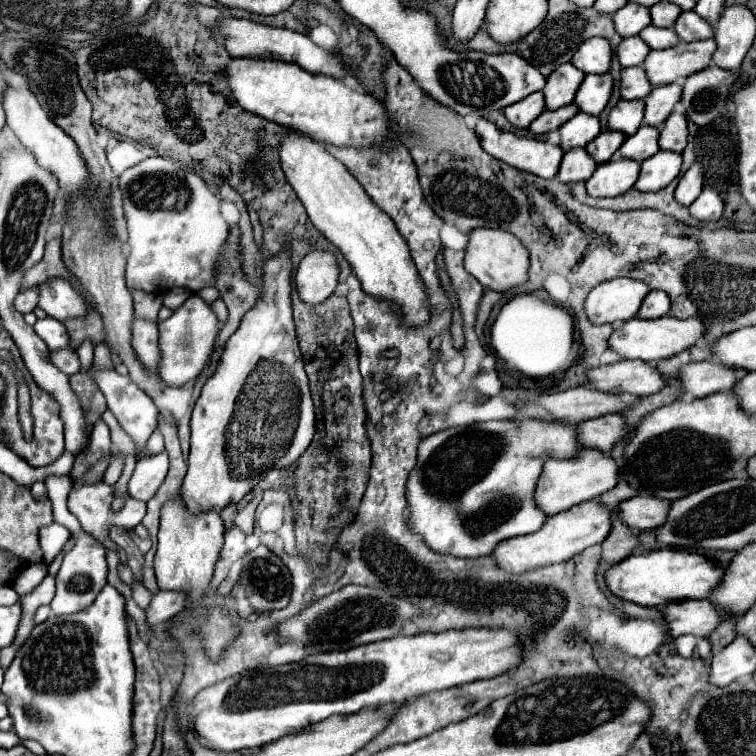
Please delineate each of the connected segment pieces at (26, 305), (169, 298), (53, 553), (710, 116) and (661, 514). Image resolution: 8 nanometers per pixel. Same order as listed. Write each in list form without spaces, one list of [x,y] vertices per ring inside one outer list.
[[[30,288],[26,292],[20,292],[16,296],[16,300],[14,300],[14,308],[18,312],[22,312],[22,314],[32,312],[36,306],[38,306],[38,292],[36,292],[36,288]]]
[[[172,288],[172,290],[168,290],[166,294],[164,294],[164,306],[166,308],[170,308],[170,310],[176,310],[176,308],[180,308],[186,300],[188,300],[188,296],[190,296],[190,292],[186,290],[186,288]]]
[[[56,522],[50,524],[50,526],[40,528],[40,546],[42,546],[42,552],[44,552],[44,564],[46,564],[46,568],[62,552],[64,544],[68,542],[68,538],[70,538],[70,532],[64,526],[56,524]]]
[[[708,66],[688,76],[680,100],[686,108],[686,116],[698,126],[710,124],[724,110],[730,86],[736,80],[736,70],[724,70],[718,66]]]
[[[634,496],[618,506],[620,520],[632,530],[654,530],[664,524],[668,516],[668,500],[654,496]]]

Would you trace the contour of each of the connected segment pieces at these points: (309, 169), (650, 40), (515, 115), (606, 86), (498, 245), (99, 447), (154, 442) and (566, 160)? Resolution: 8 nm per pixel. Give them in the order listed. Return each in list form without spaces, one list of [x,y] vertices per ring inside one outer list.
[[[290,132],[280,140],[280,164],[310,220],[352,264],[364,292],[380,300],[394,300],[408,324],[424,324],[430,316],[424,296],[426,290],[412,264],[406,240],[398,234],[390,216],[372,204],[370,196],[360,188],[360,182],[354,180],[348,168],[336,160],[324,144],[300,132]]]
[[[648,26],[640,32],[640,38],[652,48],[652,50],[660,50],[660,48],[672,48],[678,44],[678,36],[672,28],[656,28],[656,26]]]
[[[536,92],[526,96],[524,100],[510,104],[504,108],[506,118],[510,120],[512,126],[516,128],[528,128],[532,120],[536,120],[544,112],[544,94]]]
[[[590,74],[580,84],[574,104],[582,112],[598,116],[604,110],[610,94],[612,94],[612,76],[610,74],[596,74],[596,76]]]
[[[472,228],[468,234],[466,254],[464,254],[464,268],[486,288],[496,292],[506,292],[518,284],[528,280],[528,250],[524,244],[510,232],[494,230],[494,228]]]
[[[96,422],[94,430],[92,430],[92,436],[90,436],[90,444],[88,448],[76,456],[76,462],[74,462],[74,468],[70,472],[72,480],[80,478],[94,462],[98,462],[102,456],[106,456],[110,452],[112,444],[110,444],[110,430],[104,422]]]
[[[154,432],[154,434],[150,436],[150,440],[146,442],[144,448],[146,448],[146,456],[152,456],[152,454],[162,452],[162,450],[164,450],[164,440],[162,440],[160,432]]]
[[[572,148],[562,158],[558,180],[564,184],[586,182],[594,170],[596,170],[596,162],[588,156],[588,152],[584,148]]]

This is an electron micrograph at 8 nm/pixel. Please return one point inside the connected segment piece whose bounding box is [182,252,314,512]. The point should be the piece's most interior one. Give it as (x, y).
(253, 411)

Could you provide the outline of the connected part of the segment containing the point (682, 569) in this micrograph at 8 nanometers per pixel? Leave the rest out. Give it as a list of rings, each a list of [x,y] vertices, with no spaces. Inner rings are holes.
[[[662,548],[662,550],[652,550],[646,554],[632,554],[624,558],[622,562],[614,564],[610,570],[604,574],[604,582],[610,590],[610,594],[640,604],[640,606],[664,606],[666,602],[676,602],[676,600],[696,600],[696,598],[706,598],[710,596],[712,588],[716,586],[718,580],[724,576],[724,566],[716,564],[702,554],[696,552],[686,552],[686,550],[672,550],[672,548]]]

